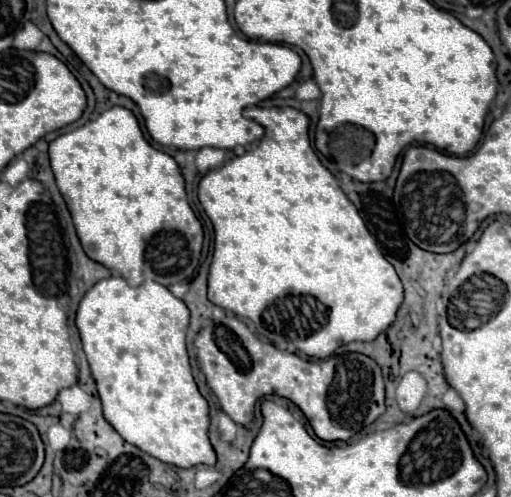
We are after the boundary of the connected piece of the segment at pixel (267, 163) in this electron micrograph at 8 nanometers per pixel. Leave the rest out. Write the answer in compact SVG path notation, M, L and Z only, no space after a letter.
M251 106L244 113L248 119L258 121L266 133L260 141L260 145L240 157L234 157L232 161L228 161L226 165L222 165L220 169L214 169L210 173L206 173L198 185L198 199L206 211L206 215L210 217L212 225L214 225L214 257L212 257L212 265L210 265L210 275L208 275L208 299L226 309L236 313L238 317L246 317L256 325L256 333L276 345L276 347L284 347L286 343L292 343L296 349L300 349L302 353L306 353L308 357L330 357L342 343L352 343L352 341L374 341L384 329L388 329L394 319L396 313L404 301L404 289L400 283L400 277L394 269L394 265L382 255L374 235L366 229L364 219L360 217L358 209L354 207L354 203L344 195L344 191L340 189L336 177L320 163L320 159L316 157L312 145L310 145L310 135L308 135L308 127L310 127L310 119L306 113L294 109L294 107L261 107Z

